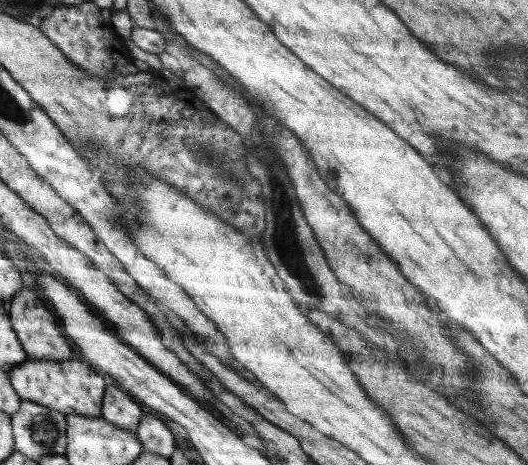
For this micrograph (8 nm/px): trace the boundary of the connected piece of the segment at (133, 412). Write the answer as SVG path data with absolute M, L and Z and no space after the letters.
M113 382L106 388L102 417L115 426L134 432L144 415L136 401L129 393Z

